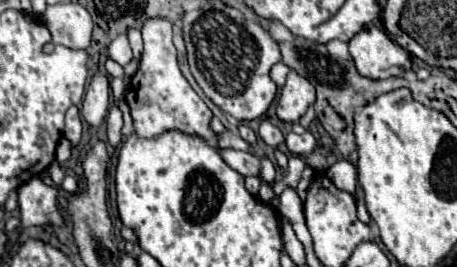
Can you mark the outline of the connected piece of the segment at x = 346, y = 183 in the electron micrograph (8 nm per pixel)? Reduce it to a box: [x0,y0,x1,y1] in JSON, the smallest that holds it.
[328,161,356,193]

